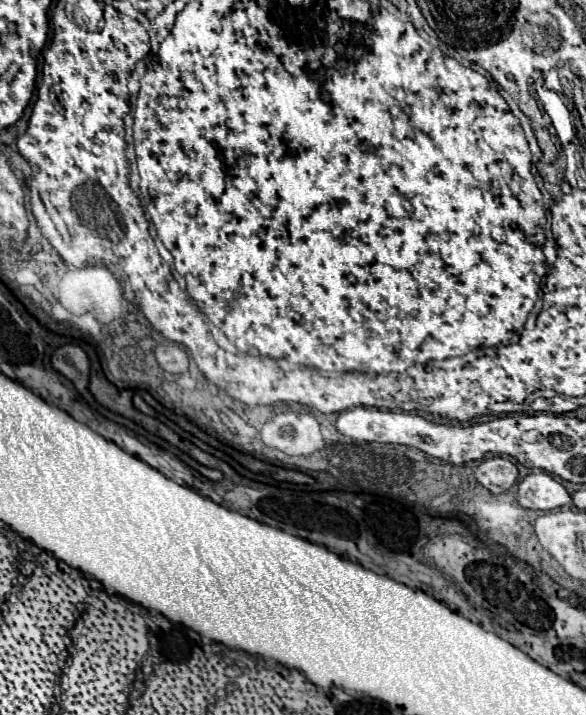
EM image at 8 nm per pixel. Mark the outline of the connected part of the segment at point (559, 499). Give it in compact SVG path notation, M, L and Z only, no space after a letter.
M534 471L520 481L520 505L526 509L552 511L562 505L570 505L568 491L548 473Z

